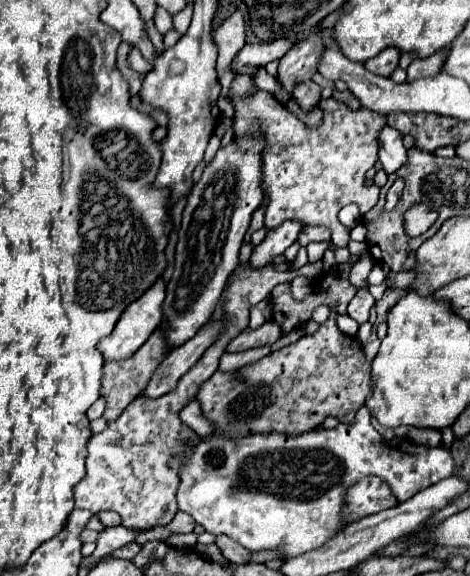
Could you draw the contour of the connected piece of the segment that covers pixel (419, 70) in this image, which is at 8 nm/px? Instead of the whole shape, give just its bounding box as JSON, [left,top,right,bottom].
[406,49,446,81]

